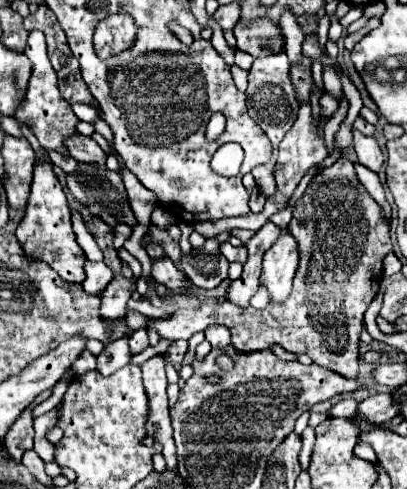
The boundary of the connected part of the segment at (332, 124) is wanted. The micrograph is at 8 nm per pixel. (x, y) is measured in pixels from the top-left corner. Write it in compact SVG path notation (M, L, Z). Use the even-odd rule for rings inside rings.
M343 97L343 99L339 103L339 108L334 113L333 117L331 117L331 119L328 120L324 126L324 140L326 143L328 154L332 153L333 151L332 145L334 142L334 136L339 130L341 122L347 115L348 106L349 105L346 98Z

